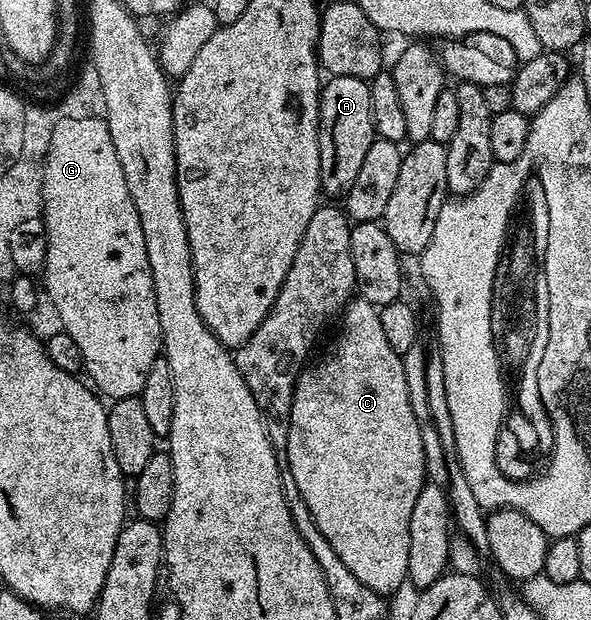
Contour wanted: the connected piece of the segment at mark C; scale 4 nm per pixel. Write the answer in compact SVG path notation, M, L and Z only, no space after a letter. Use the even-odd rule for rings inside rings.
M354 298L340 316L341 332L333 343L333 348L312 365L306 366L295 385L295 393L291 401L291 421L287 429L287 461L291 473L295 477L295 485L299 485L299 493L303 493L303 501L307 501L307 509L311 509L311 517L315 517L315 525L319 525L319 533L335 549L335 554L367 585L367 589L375 589L375 593L392 597L401 586L406 586L409 577L409 530L411 529L411 508L419 497L419 489L427 482L424 451L420 427L422 420L415 417L415 409L411 409L411 397L407 394L407 373L403 373L403 358L391 349L387 337L383 334L383 324L379 322L379 310L365 299Z

